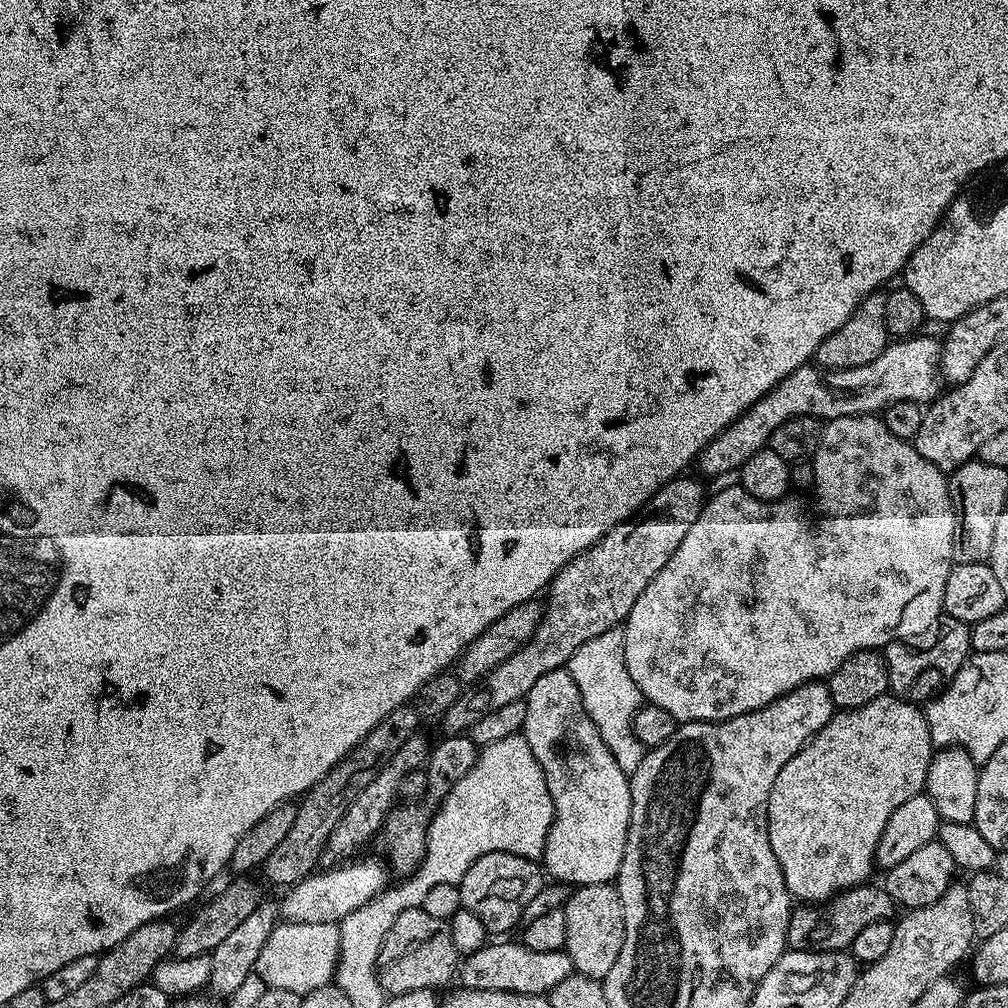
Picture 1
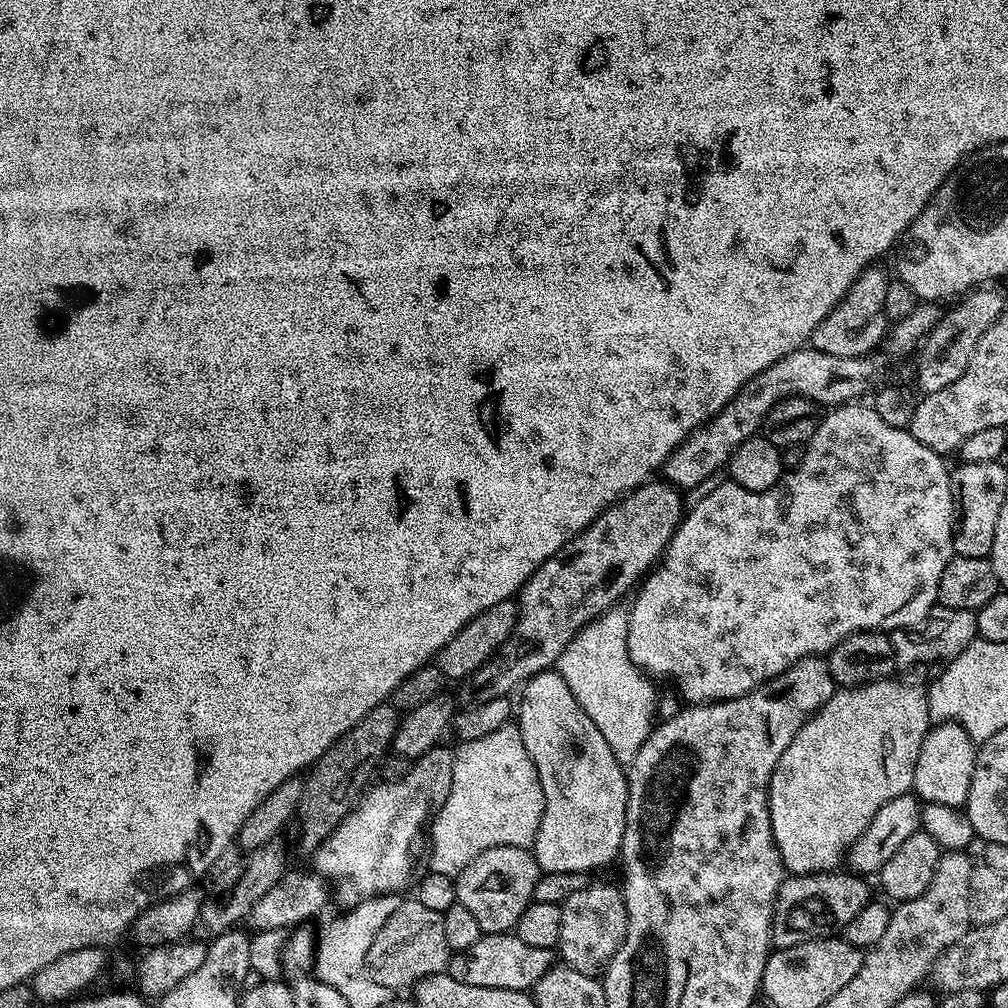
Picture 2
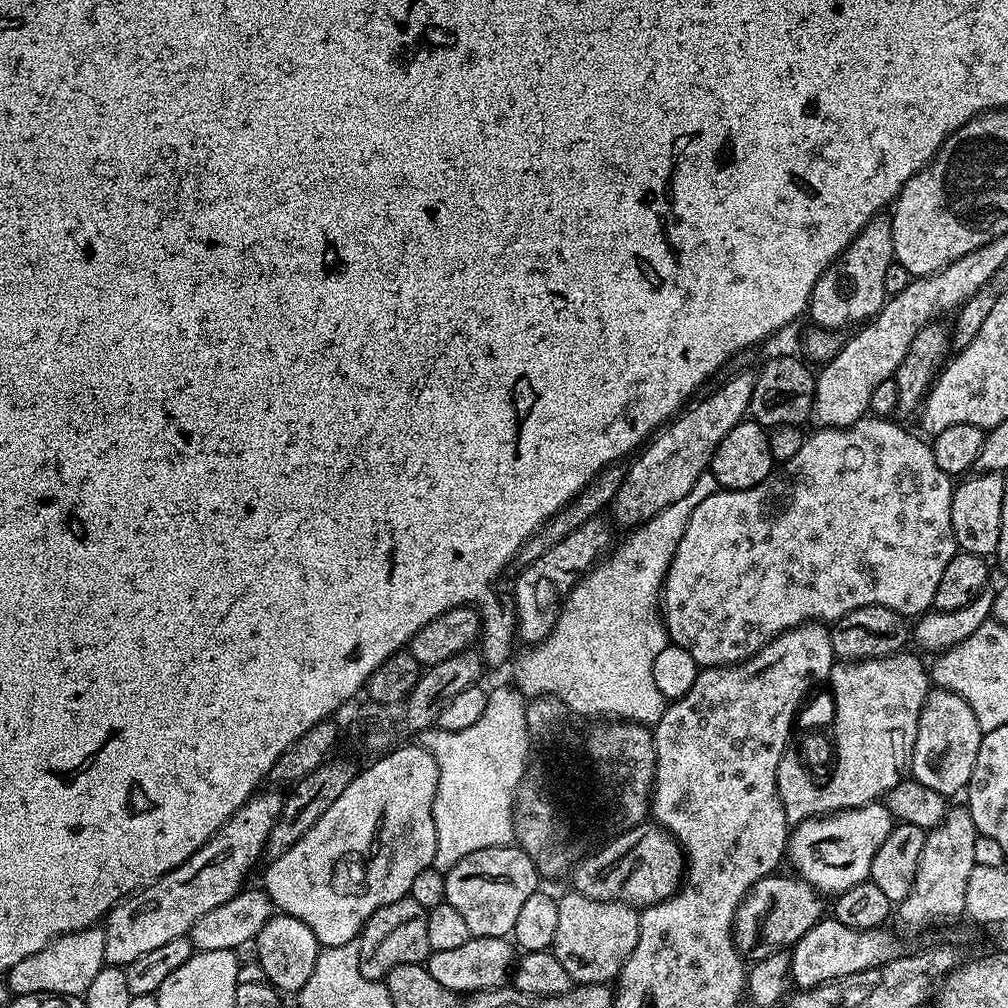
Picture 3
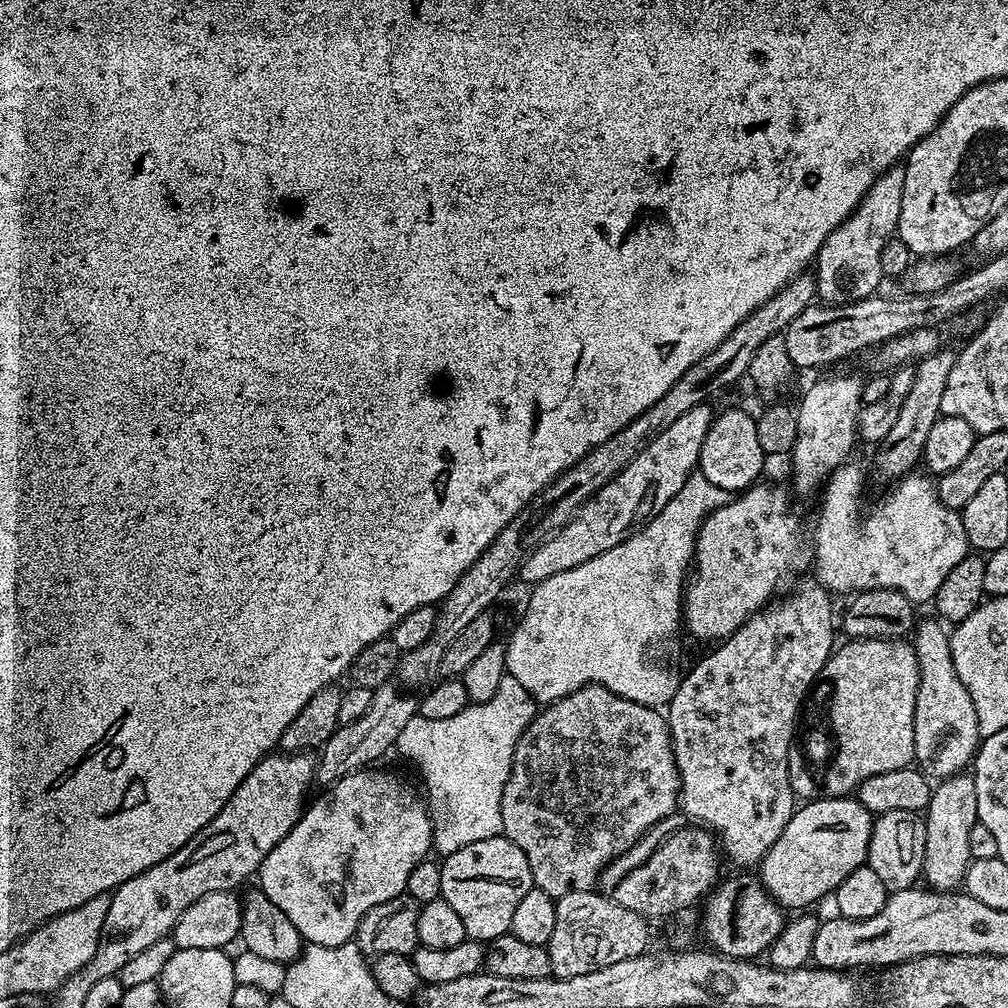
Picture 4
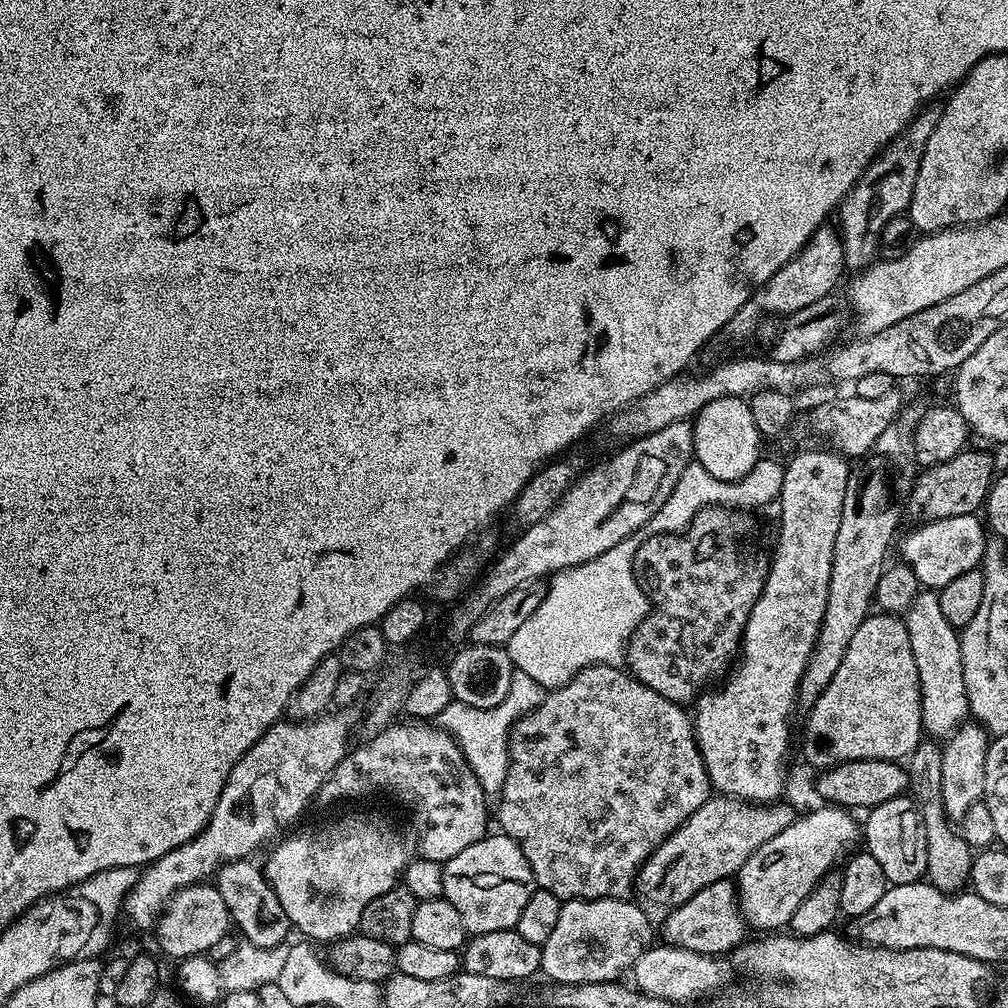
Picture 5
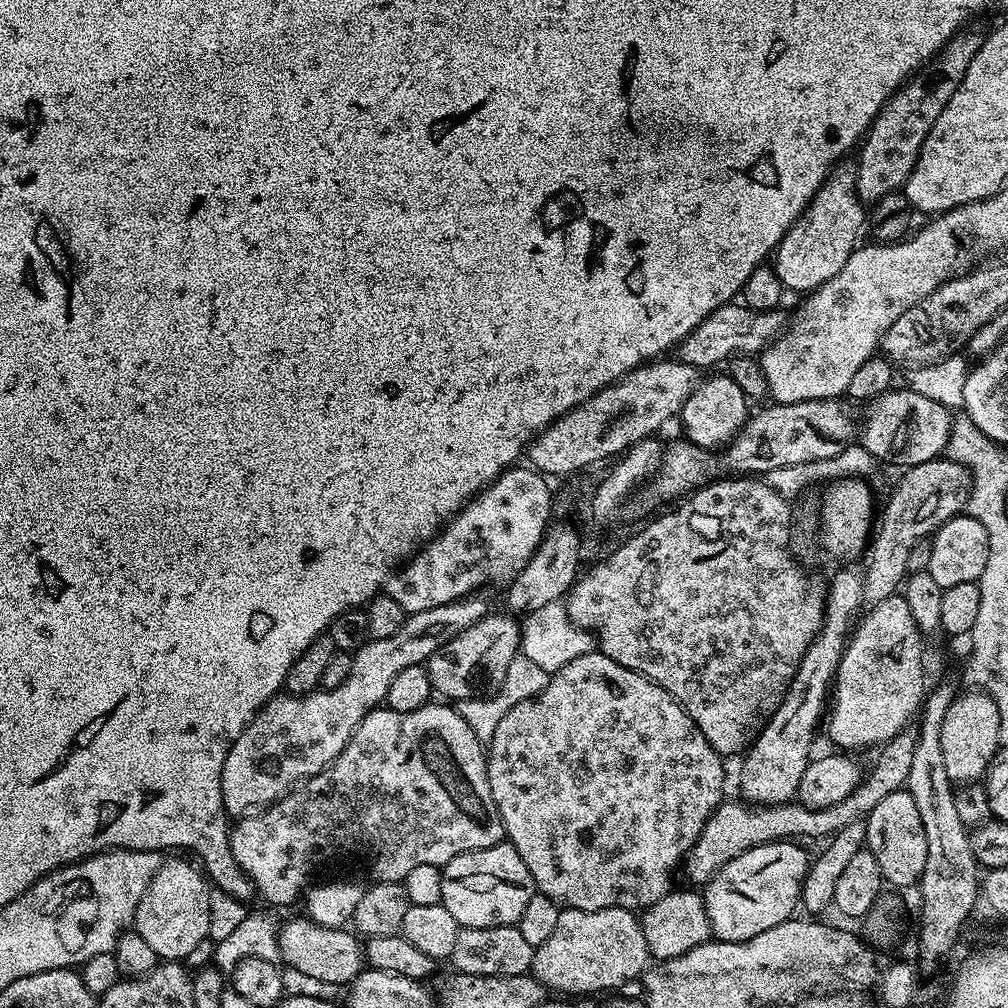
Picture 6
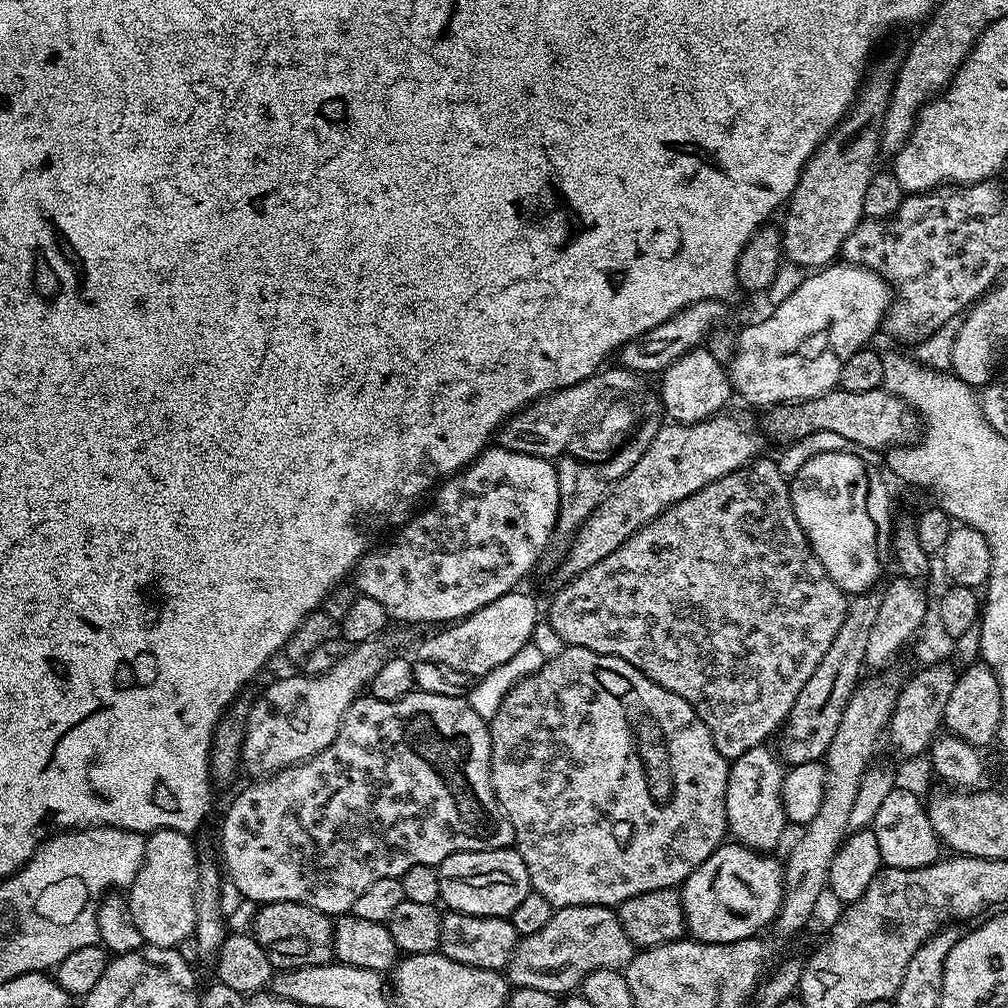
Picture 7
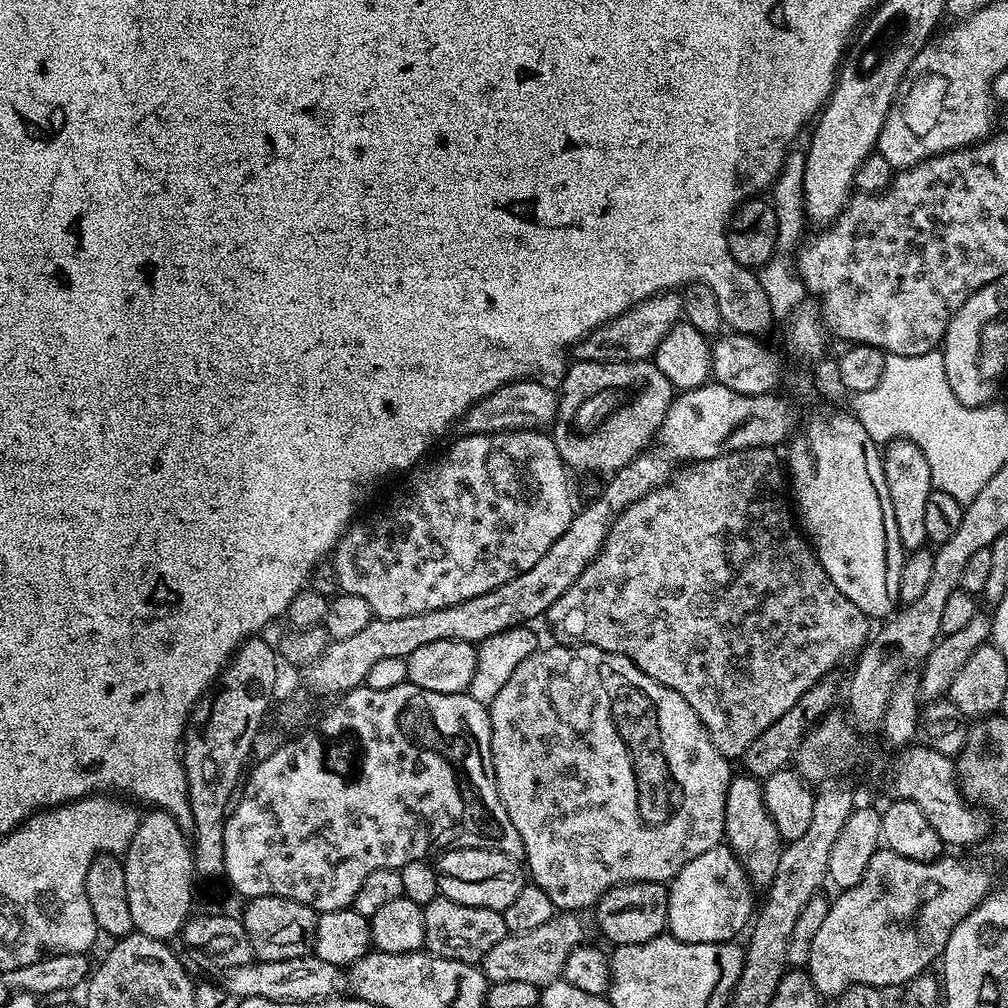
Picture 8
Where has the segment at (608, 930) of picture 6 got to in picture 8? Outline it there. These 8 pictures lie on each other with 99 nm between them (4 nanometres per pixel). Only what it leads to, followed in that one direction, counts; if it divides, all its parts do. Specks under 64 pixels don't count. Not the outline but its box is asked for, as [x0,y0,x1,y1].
[482,912,585,986]

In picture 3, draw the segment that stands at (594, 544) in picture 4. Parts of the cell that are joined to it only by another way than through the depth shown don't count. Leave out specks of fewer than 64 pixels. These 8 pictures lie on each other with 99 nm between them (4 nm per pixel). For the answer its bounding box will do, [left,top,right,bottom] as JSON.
[610,371,756,526]

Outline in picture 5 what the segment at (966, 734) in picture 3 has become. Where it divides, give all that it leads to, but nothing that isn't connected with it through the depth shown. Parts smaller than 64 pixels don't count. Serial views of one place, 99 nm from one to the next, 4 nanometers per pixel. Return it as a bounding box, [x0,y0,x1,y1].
[902,590,969,742]

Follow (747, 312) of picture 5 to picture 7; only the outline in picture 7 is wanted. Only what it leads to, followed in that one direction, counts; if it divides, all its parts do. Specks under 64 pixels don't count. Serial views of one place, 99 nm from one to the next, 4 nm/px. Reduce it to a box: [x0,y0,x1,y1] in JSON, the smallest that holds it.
[782,55,900,270]

